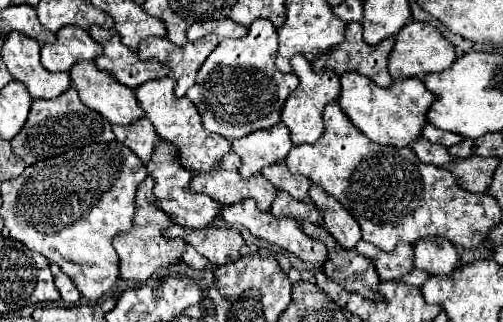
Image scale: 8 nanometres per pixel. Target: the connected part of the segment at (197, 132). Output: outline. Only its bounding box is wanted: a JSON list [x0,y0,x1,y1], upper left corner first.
[133,77,231,171]

